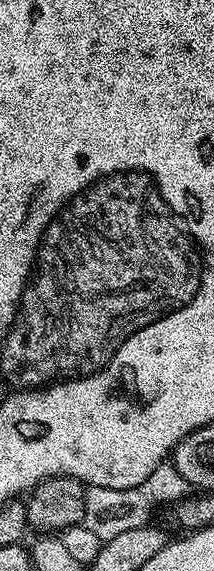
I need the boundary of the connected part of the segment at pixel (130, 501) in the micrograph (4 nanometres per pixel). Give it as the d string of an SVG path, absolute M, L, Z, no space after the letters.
M169 461L161 463L145 482L139 483L137 487L130 487L126 491L89 485L85 489L87 512L84 515L83 525L103 542L122 534L123 531L141 528L151 521L150 516L156 508L175 505L189 495L191 490L191 485L182 478L182 474L179 474Z

